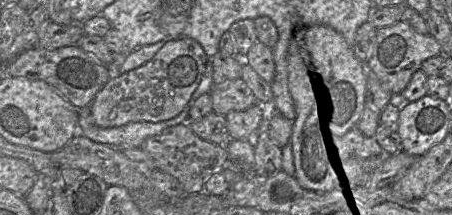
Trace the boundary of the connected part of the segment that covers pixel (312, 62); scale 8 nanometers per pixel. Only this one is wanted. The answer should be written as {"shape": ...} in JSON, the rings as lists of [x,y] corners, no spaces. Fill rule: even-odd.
{"shape":[[[311,24],[294,38],[288,56],[288,88],[295,107],[290,139],[295,178],[300,186],[313,192],[333,190],[342,172],[342,144],[349,130],[359,127],[366,106],[368,68],[355,55],[345,38],[327,24]]]}

